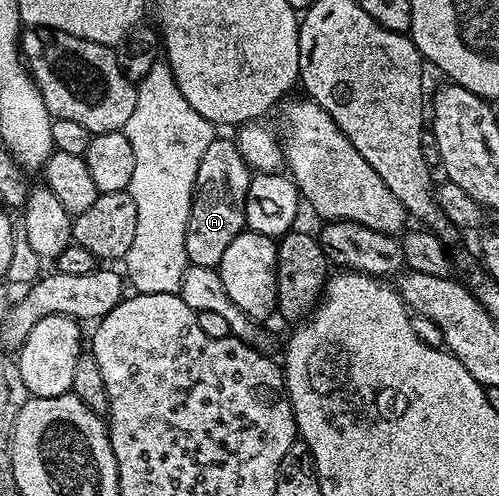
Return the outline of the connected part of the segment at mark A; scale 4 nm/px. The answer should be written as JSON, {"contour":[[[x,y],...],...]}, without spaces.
{"contour":[[[216,138],[210,145],[210,149],[206,149],[206,153],[202,153],[202,162],[198,165],[198,177],[194,181],[192,190],[190,221],[186,225],[186,257],[189,264],[219,268],[222,253],[226,253],[230,241],[234,241],[234,237],[238,237],[240,232],[245,230],[246,189],[250,189],[253,174],[252,168],[242,157],[238,145],[231,138]]]}

